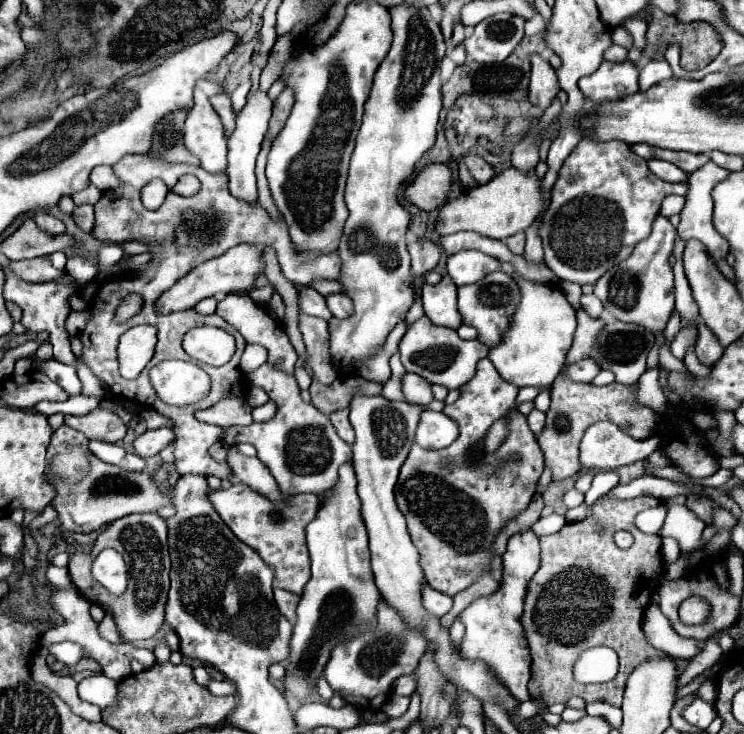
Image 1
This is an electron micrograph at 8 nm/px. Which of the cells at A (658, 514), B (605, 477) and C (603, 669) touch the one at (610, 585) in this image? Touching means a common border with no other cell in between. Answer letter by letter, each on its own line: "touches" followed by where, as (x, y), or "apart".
A: touches (638, 514)
B: touches (592, 508)
C: touches (596, 682)

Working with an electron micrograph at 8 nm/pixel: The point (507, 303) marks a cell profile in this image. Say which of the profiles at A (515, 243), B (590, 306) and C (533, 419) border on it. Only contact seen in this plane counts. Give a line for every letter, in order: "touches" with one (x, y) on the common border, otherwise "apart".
A: apart
B: apart
C: apart

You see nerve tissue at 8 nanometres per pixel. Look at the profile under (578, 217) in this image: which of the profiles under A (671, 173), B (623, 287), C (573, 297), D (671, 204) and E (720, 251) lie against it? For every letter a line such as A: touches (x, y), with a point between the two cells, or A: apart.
A: touches (662, 178)
B: touches (630, 254)
C: touches (571, 281)
D: touches (666, 196)
E: touches (688, 188)

